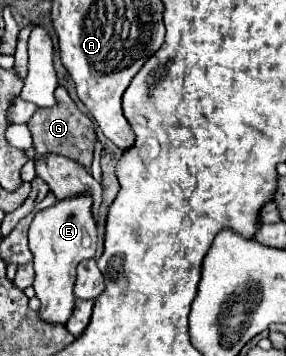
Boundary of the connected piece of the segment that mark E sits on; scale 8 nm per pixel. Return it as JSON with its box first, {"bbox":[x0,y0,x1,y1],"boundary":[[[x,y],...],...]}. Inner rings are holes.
{"bbox":[29,194,97,324],"boundary":[[[79,194],[73,198],[57,200],[53,206],[39,210],[29,228],[29,250],[33,252],[35,268],[35,296],[41,300],[39,316],[45,322],[65,324],[73,312],[75,296],[75,268],[79,262],[95,256],[97,226],[91,212],[91,196]]]}

